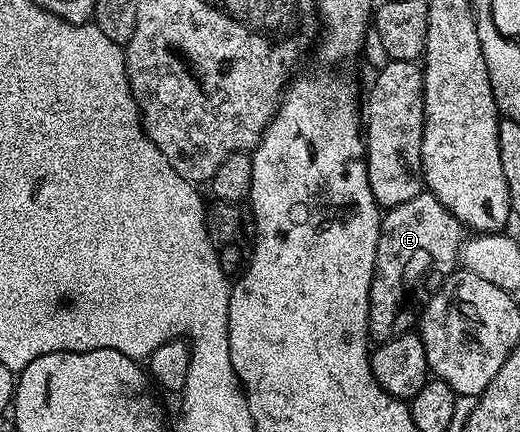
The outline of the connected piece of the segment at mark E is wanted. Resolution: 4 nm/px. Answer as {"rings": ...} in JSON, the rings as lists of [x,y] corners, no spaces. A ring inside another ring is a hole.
{"rings":[[[430,192],[413,196],[413,200],[405,200],[405,204],[392,206],[382,215],[375,253],[375,275],[371,281],[371,303],[369,304],[369,334],[376,343],[387,342],[395,337],[397,333],[395,313],[406,302],[411,302],[414,298],[423,300],[428,297],[429,290],[423,286],[438,287],[447,275],[456,273],[460,265],[459,244],[464,237],[463,223],[457,221],[445,208],[445,204],[441,204],[441,200],[437,200],[437,196]]]}

